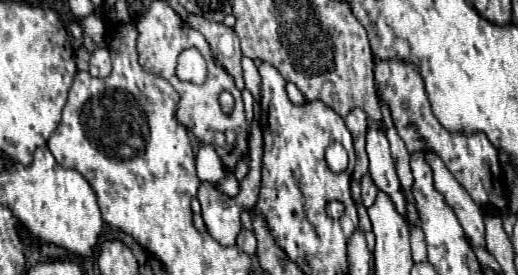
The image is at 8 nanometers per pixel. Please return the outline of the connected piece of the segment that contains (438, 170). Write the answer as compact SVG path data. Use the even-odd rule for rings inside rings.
M424 150L424 156L432 168L434 176L434 188L444 196L446 204L456 212L456 218L460 220L468 240L472 244L484 244L484 212L482 208L470 198L470 194L456 182L452 172L444 166L440 156L436 156L432 150Z

